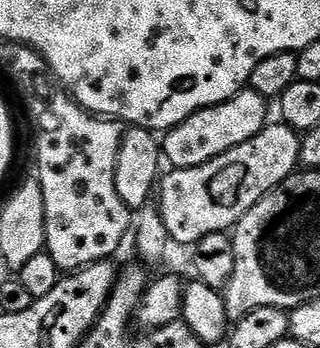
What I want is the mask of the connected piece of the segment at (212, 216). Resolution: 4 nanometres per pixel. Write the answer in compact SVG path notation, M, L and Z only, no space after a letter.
M276 120L265 125L264 129L258 132L258 136L246 140L246 144L238 144L238 148L230 148L230 152L222 152L222 156L218 156L206 164L181 170L169 169L163 175L158 186L160 215L168 229L169 239L173 243L194 244L198 240L202 240L202 236L231 231L241 216L250 212L250 208L254 208L254 204L258 204L258 200L265 198L271 190L281 189L285 180L291 174L297 173L300 166L300 140L301 135L297 131Z

